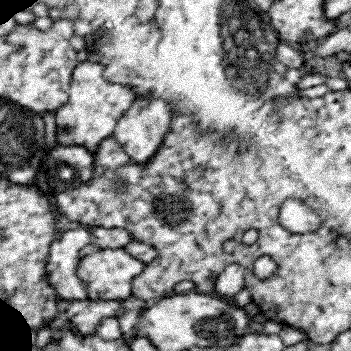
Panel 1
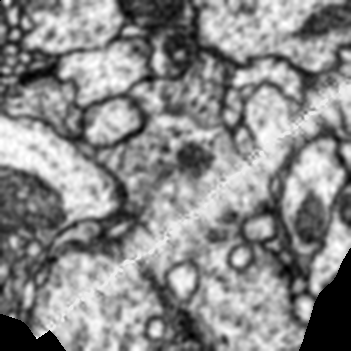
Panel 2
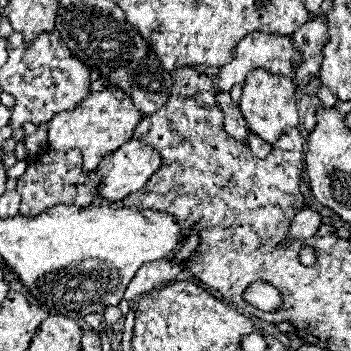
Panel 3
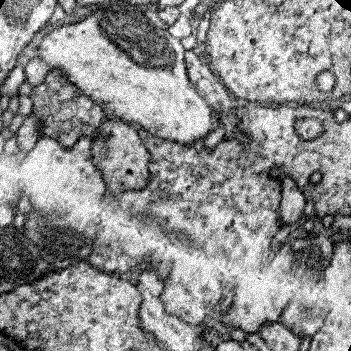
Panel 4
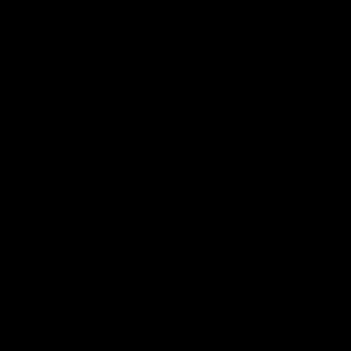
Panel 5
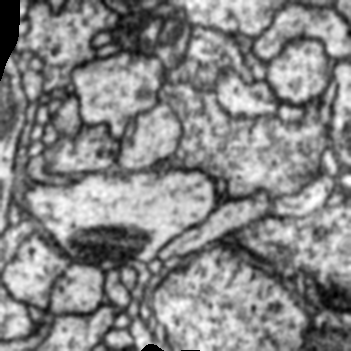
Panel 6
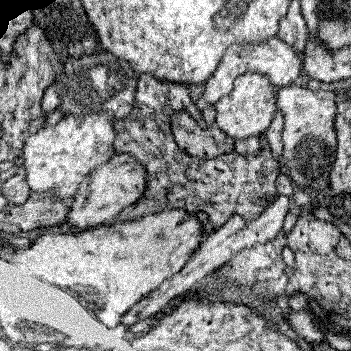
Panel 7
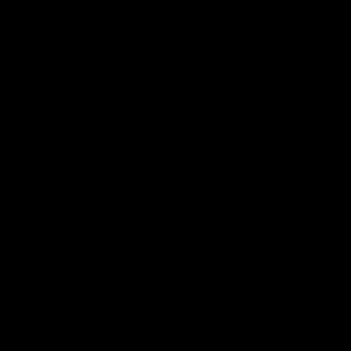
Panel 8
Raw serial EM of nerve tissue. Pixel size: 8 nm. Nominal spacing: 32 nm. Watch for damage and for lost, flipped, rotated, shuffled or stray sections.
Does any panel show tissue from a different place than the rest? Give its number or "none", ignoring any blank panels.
none

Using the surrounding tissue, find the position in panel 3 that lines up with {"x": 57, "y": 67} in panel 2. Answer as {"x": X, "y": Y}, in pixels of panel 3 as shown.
{"x": 54, "y": 136}

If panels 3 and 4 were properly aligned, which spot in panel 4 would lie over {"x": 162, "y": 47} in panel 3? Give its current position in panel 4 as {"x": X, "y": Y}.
{"x": 64, "y": 280}

